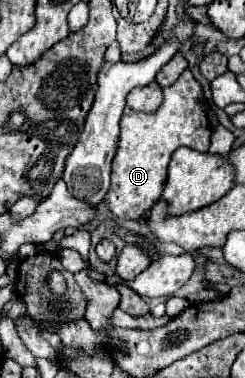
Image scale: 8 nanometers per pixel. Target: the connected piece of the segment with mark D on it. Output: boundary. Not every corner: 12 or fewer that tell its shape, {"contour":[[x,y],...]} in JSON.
{"contour":[[192,71],[158,111],[122,119],[106,201],[146,217],[180,145],[208,151],[202,85]]}

